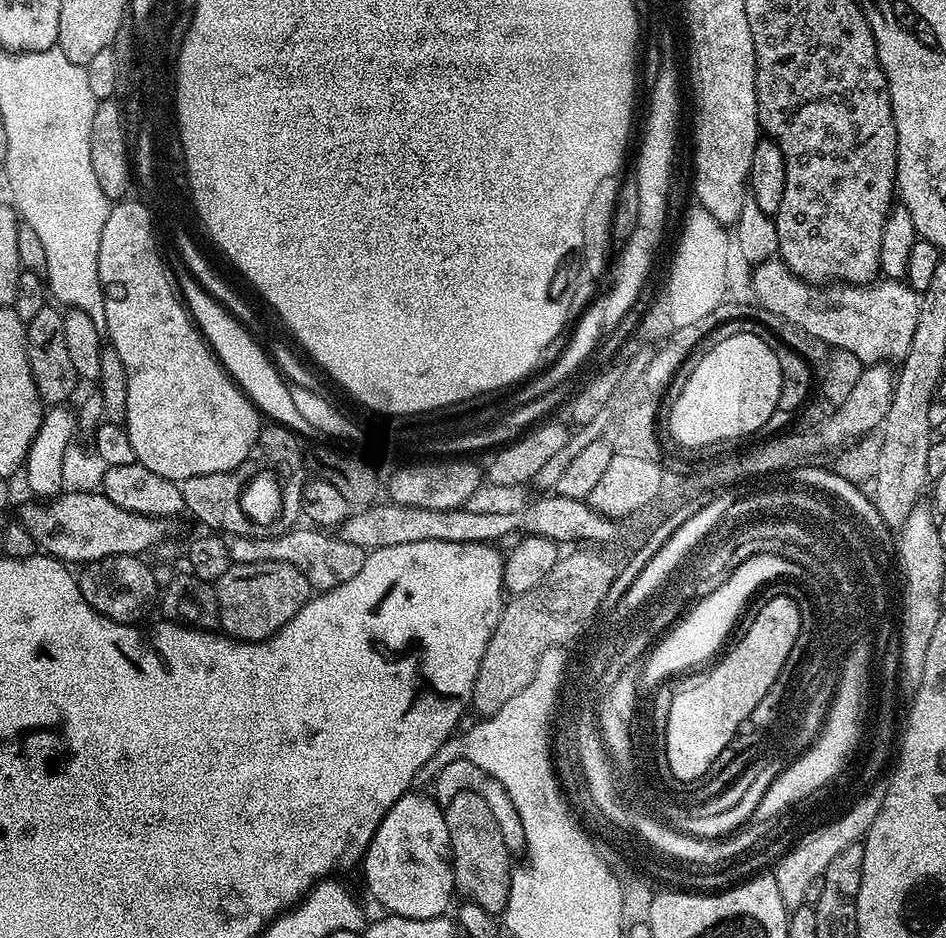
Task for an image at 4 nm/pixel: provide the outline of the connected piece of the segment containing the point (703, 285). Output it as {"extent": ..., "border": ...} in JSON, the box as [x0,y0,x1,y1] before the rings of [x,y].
{"extent":[668,206,730,328],"border":[[[692,206],[684,220],[676,253],[672,256],[672,269],[668,272],[668,320],[672,328],[690,326],[693,322],[706,318],[706,314],[710,314],[710,310],[714,310],[719,304],[725,303],[724,291],[728,288],[728,244],[730,248],[729,229],[705,208]]]}

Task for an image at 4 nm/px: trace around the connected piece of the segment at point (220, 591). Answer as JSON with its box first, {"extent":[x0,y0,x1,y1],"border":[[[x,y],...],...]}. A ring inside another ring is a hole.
{"extent":[214,562,313,640],"border":[[[286,562],[231,563],[214,583],[218,606],[219,627],[233,640],[265,640],[275,634],[313,595],[306,574]]]}

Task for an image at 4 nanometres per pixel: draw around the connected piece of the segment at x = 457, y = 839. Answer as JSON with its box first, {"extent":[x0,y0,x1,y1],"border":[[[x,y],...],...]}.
{"extent":[443,807,514,914],"border":[[[483,807],[443,809],[446,826],[449,827],[449,846],[455,891],[464,895],[469,904],[482,906],[482,910],[493,914],[503,913],[508,905],[508,895],[514,871],[513,857],[506,842],[500,837],[500,827],[491,818],[486,818]]]}

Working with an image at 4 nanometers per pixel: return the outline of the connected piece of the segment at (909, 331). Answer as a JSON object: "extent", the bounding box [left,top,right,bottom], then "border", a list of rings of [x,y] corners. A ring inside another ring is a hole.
{"extent":[751,258,920,366],"border":[[[779,258],[755,265],[751,272],[752,292],[759,307],[782,314],[786,322],[802,326],[833,349],[850,350],[866,366],[903,361],[910,342],[914,342],[920,296],[904,280],[880,278],[866,284],[833,282],[821,286],[795,276]]]}

